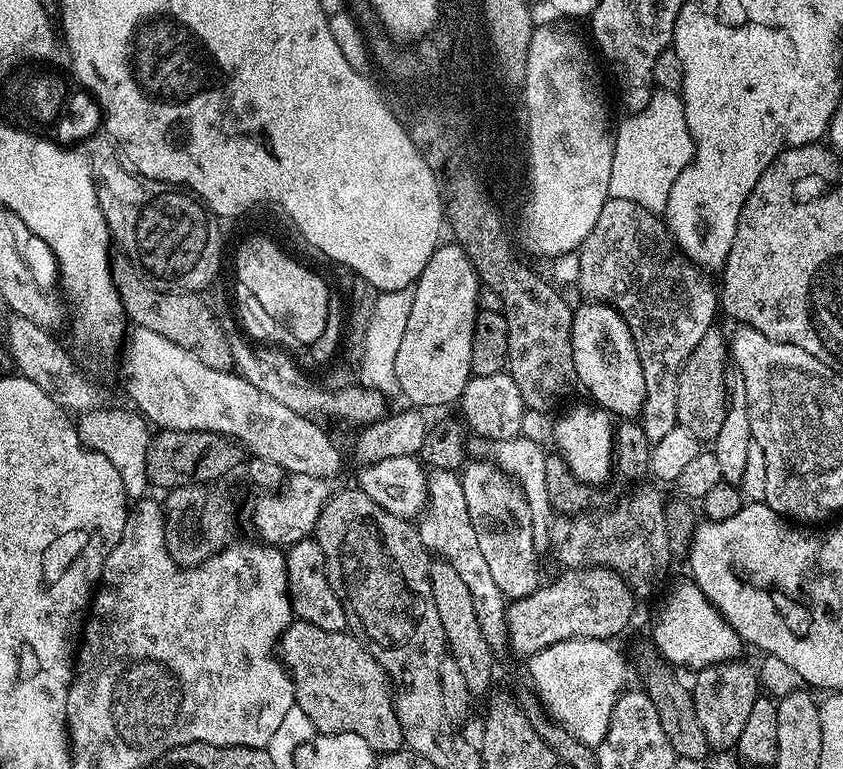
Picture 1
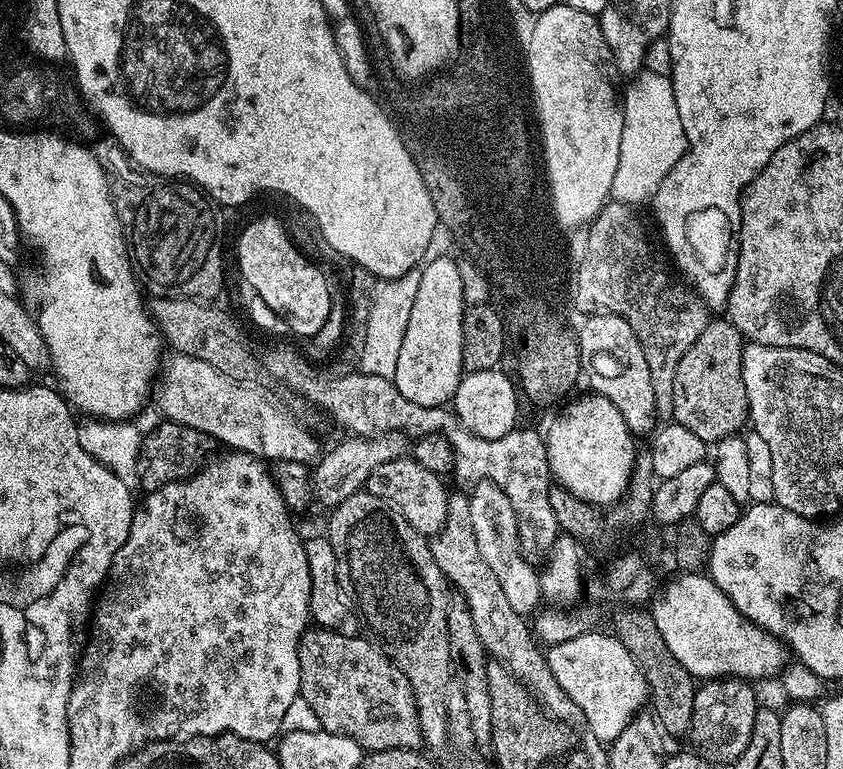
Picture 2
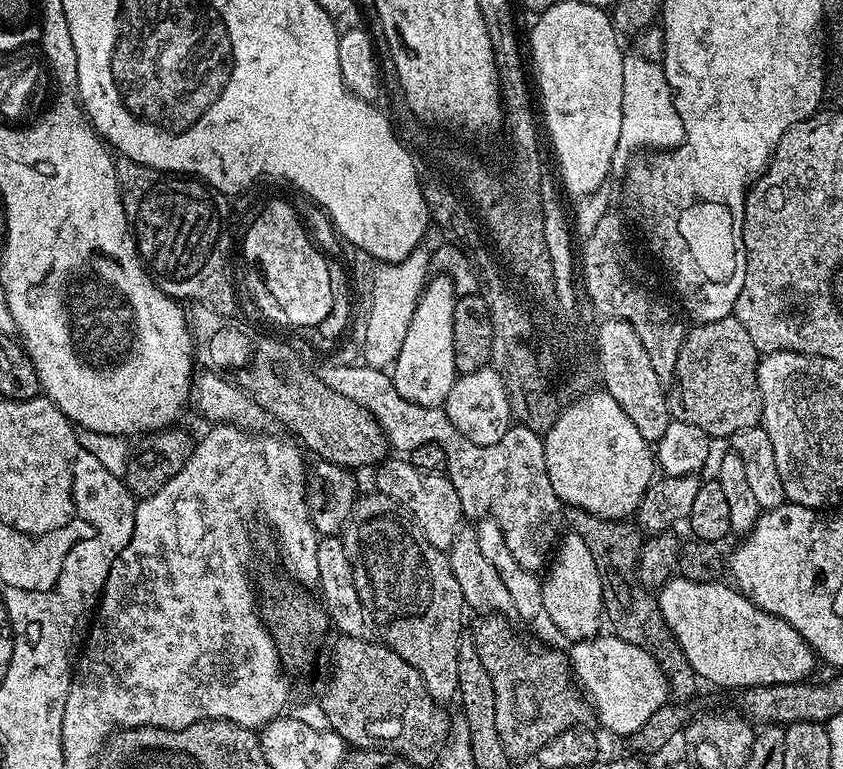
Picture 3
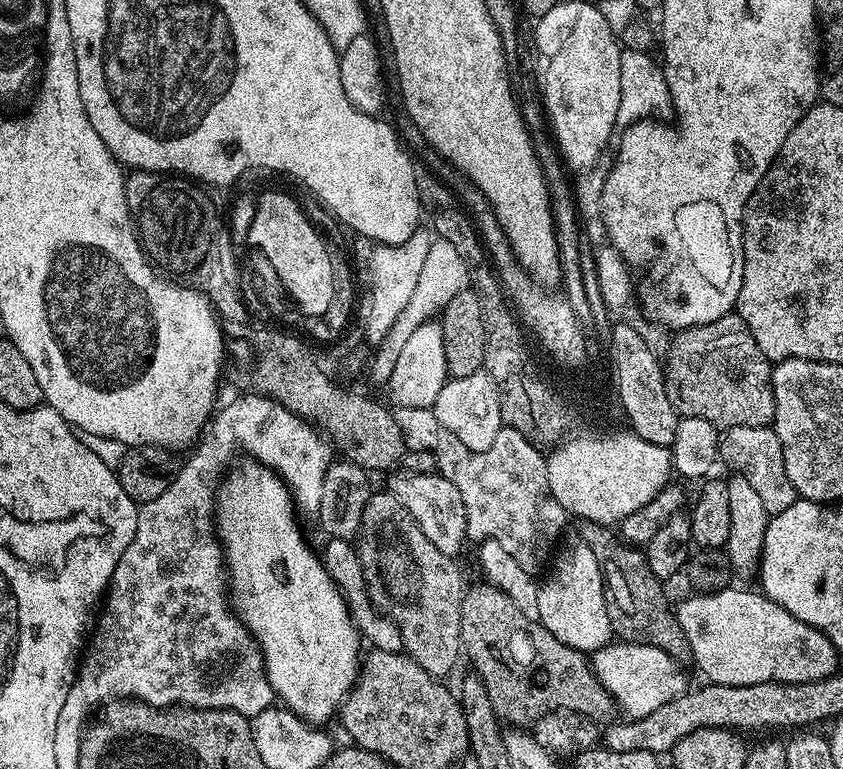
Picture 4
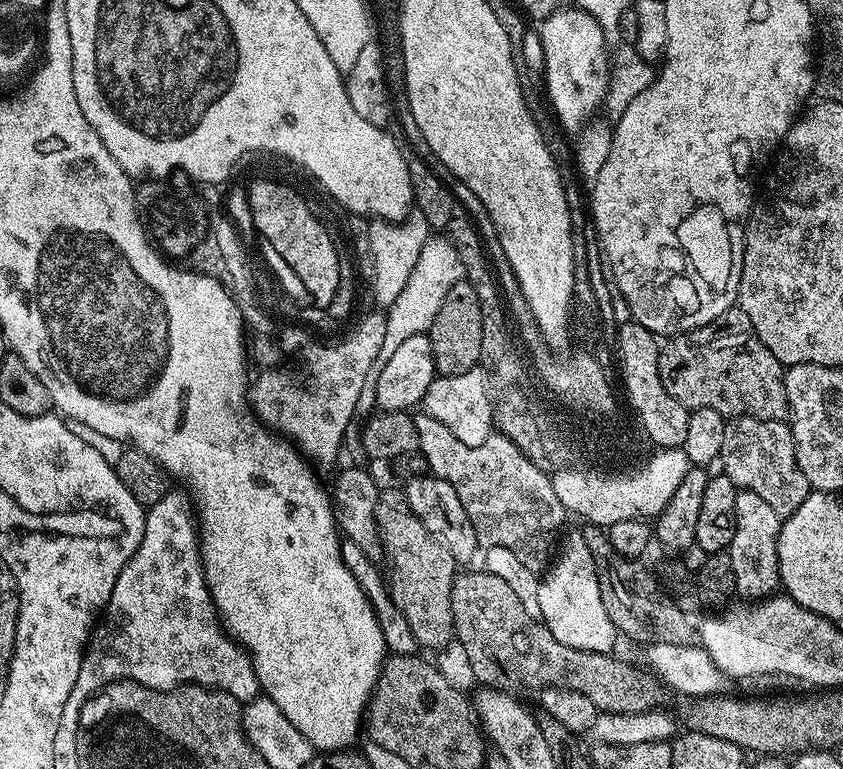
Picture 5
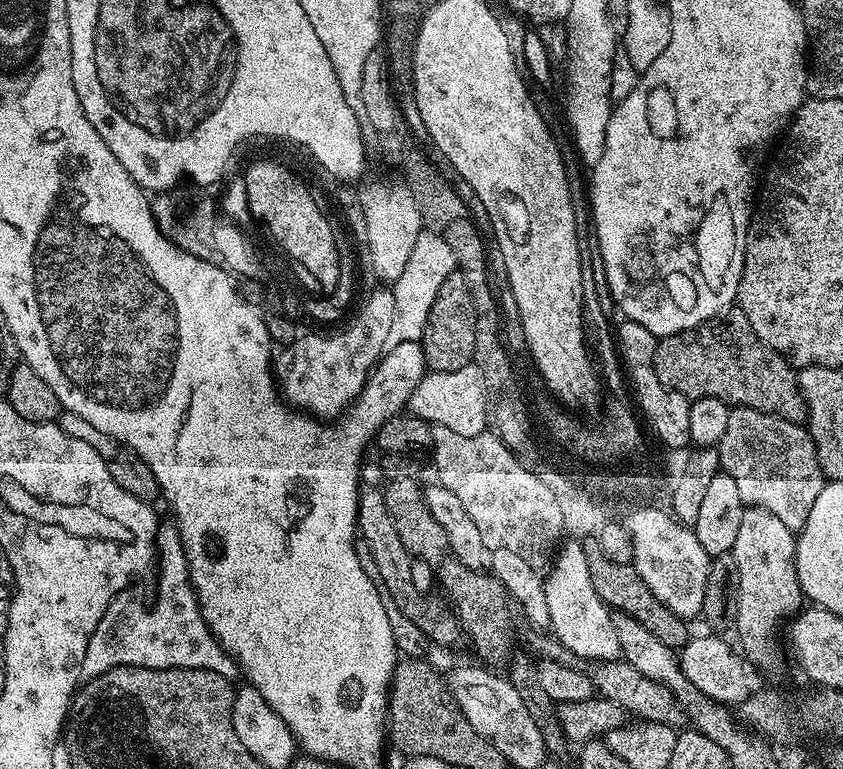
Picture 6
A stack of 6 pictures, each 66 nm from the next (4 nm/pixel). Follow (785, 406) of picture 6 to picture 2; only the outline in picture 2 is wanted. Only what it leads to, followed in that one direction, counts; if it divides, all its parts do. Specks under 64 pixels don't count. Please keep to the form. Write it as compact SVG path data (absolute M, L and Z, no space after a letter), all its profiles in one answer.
M727 318L709 319L706 330L694 338L694 346L682 354L682 362L678 362L678 370L674 374L674 410L671 419L677 424L686 426L686 430L698 434L705 445L715 445L716 441L739 433L743 424L749 423L748 399L746 386L742 378L742 353L744 353L745 339L740 331Z

